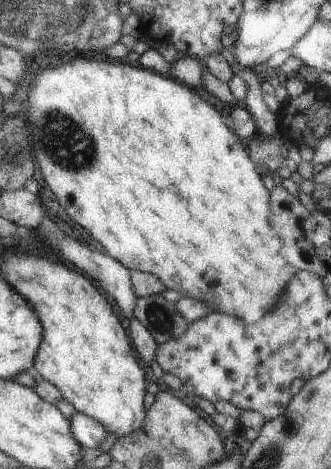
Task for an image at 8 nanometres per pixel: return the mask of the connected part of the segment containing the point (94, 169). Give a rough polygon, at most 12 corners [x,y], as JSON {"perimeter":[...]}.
{"perimeter":[[37,69],[43,181],[130,271],[254,324],[296,269],[211,105]]}

